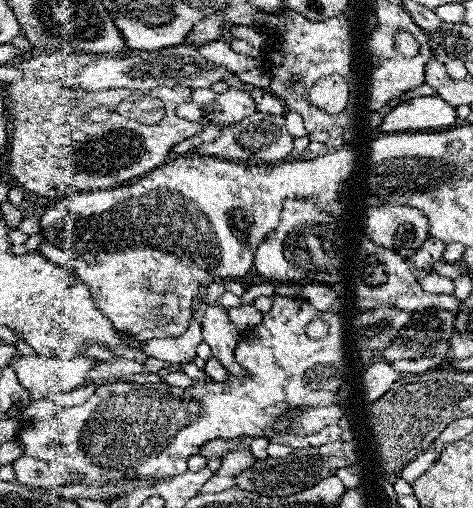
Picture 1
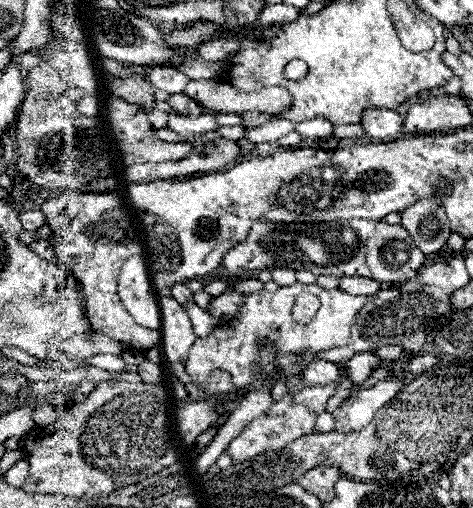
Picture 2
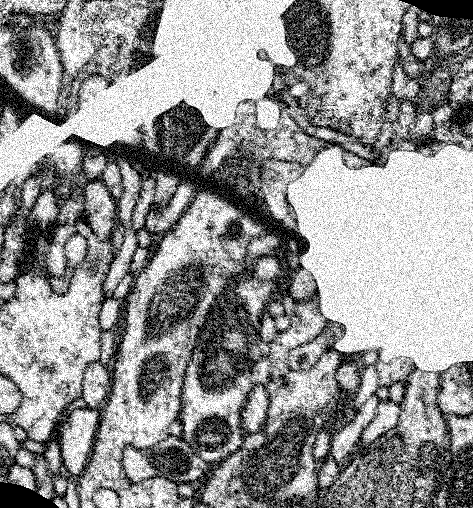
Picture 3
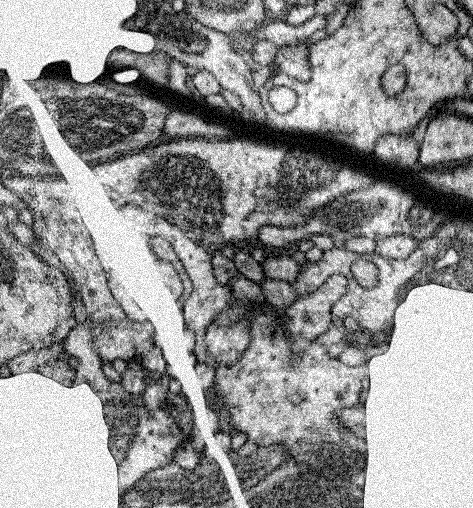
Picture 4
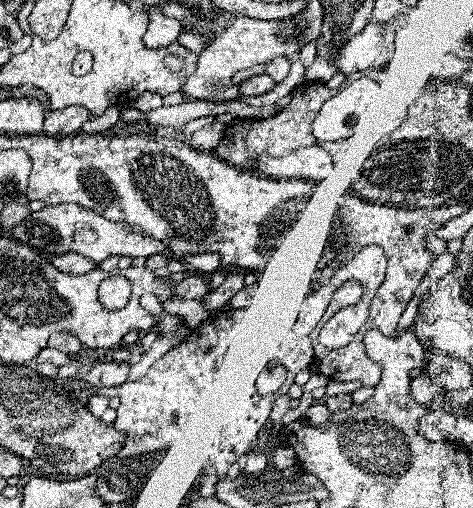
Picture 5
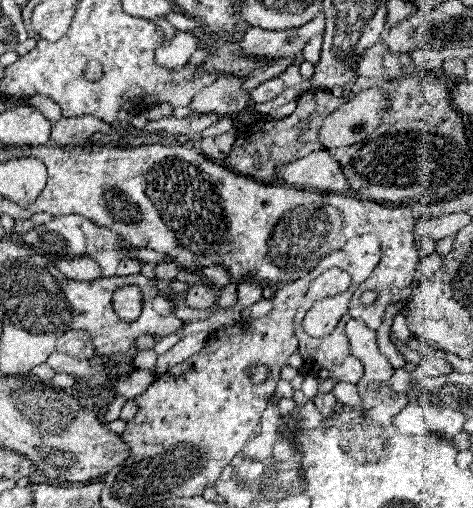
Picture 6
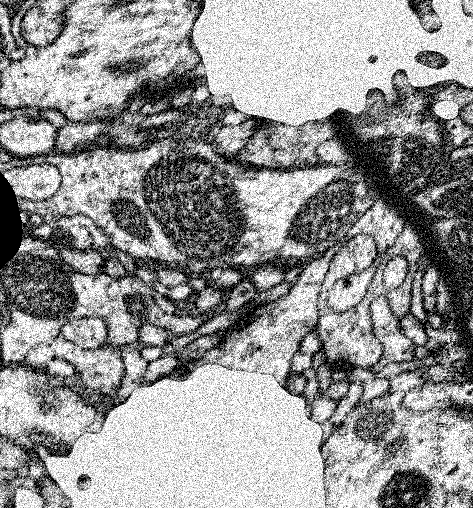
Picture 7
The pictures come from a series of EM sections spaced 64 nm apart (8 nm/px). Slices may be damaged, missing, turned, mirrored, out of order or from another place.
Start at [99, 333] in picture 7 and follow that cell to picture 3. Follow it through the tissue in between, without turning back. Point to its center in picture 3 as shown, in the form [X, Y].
[323, 447]

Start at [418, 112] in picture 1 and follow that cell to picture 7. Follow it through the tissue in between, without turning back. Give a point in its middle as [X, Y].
[23, 137]

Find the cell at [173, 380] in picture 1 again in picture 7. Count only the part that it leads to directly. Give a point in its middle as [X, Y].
[321, 411]

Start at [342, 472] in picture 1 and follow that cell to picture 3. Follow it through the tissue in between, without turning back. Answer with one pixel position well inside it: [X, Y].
[456, 395]

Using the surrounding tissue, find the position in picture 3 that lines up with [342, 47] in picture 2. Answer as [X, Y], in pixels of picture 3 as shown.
[34, 332]

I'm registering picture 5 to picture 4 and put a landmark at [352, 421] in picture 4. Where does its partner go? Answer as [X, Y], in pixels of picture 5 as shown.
[126, 439]

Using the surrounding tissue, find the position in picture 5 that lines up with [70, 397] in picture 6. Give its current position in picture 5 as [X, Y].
[61, 391]

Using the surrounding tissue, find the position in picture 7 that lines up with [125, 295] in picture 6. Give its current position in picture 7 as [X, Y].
[133, 295]

